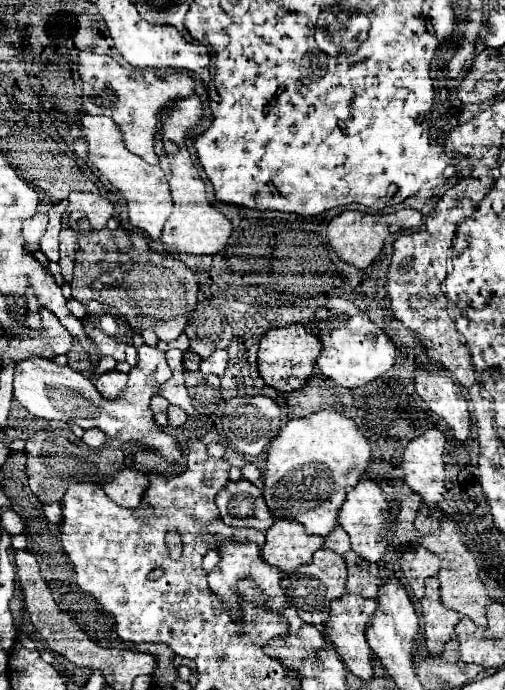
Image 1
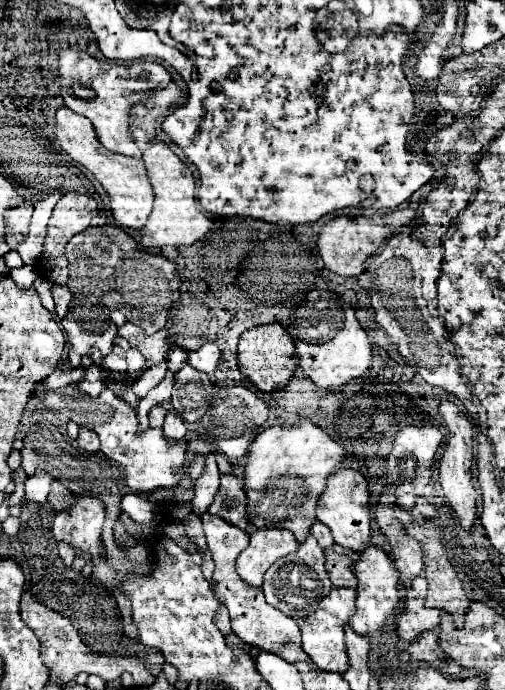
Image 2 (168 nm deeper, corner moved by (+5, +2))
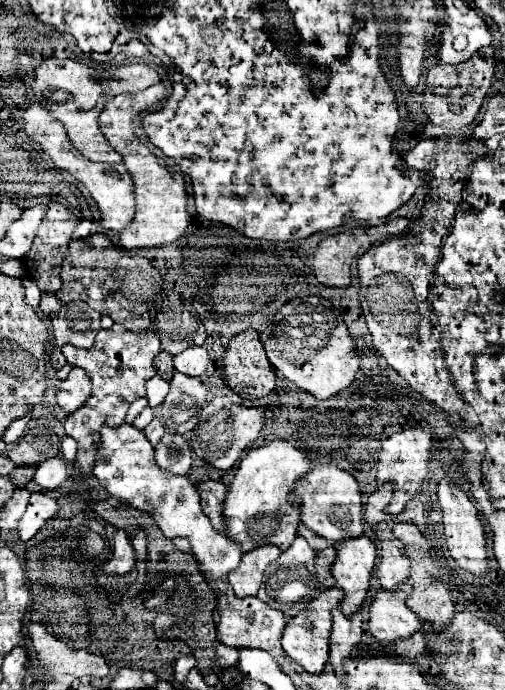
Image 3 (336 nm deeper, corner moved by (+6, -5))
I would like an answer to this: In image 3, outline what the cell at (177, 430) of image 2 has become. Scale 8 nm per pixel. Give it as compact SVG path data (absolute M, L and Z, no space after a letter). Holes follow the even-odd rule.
M165 433L155 445L155 463L173 475L187 475L191 469L191 449L187 441L181 435Z

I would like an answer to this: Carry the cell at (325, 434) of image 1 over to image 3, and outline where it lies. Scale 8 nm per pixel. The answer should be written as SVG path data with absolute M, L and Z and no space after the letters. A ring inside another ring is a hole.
M277 439L265 447L247 451L223 501L225 535L237 541L243 553L269 543L285 551L297 537L299 507L289 503L289 495L293 493L293 485L301 475L305 475L305 471L311 471L307 453L291 447L287 441Z

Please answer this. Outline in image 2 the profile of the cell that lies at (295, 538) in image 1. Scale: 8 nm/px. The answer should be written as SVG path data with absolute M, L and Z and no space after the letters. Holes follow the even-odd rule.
M256 528L250 534L248 548L238 556L236 570L240 578L252 586L262 586L266 570L282 556L300 548L294 532L284 528Z

